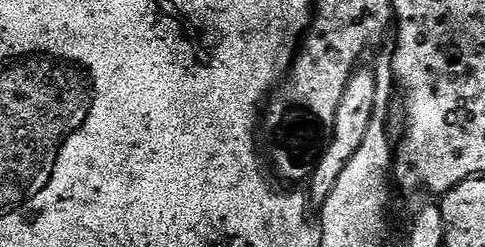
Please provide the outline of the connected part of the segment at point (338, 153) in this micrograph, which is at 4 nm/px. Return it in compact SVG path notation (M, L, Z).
M356 69L351 78L345 84L345 90L341 92L341 102L337 104L337 112L333 124L329 127L331 139L327 147L321 150L310 175L311 190L309 189L309 202L312 207L321 208L325 200L329 200L329 192L333 192L333 184L337 184L337 176L349 160L353 160L353 152L361 148L361 140L365 140L365 128L369 128L369 120L373 116L373 100L377 93L375 75L370 69Z

